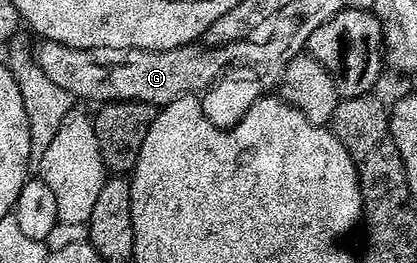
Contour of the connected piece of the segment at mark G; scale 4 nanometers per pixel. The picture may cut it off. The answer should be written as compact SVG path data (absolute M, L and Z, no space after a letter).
M198 42L187 43L184 47L174 47L164 51L150 51L149 49L109 49L108 47L66 47L60 43L38 44L33 54L38 62L41 73L53 81L53 85L61 85L76 100L92 99L95 105L105 103L150 103L162 105L172 103L183 95L202 93L226 72L226 67L231 63L230 46L207 47L204 49Z

